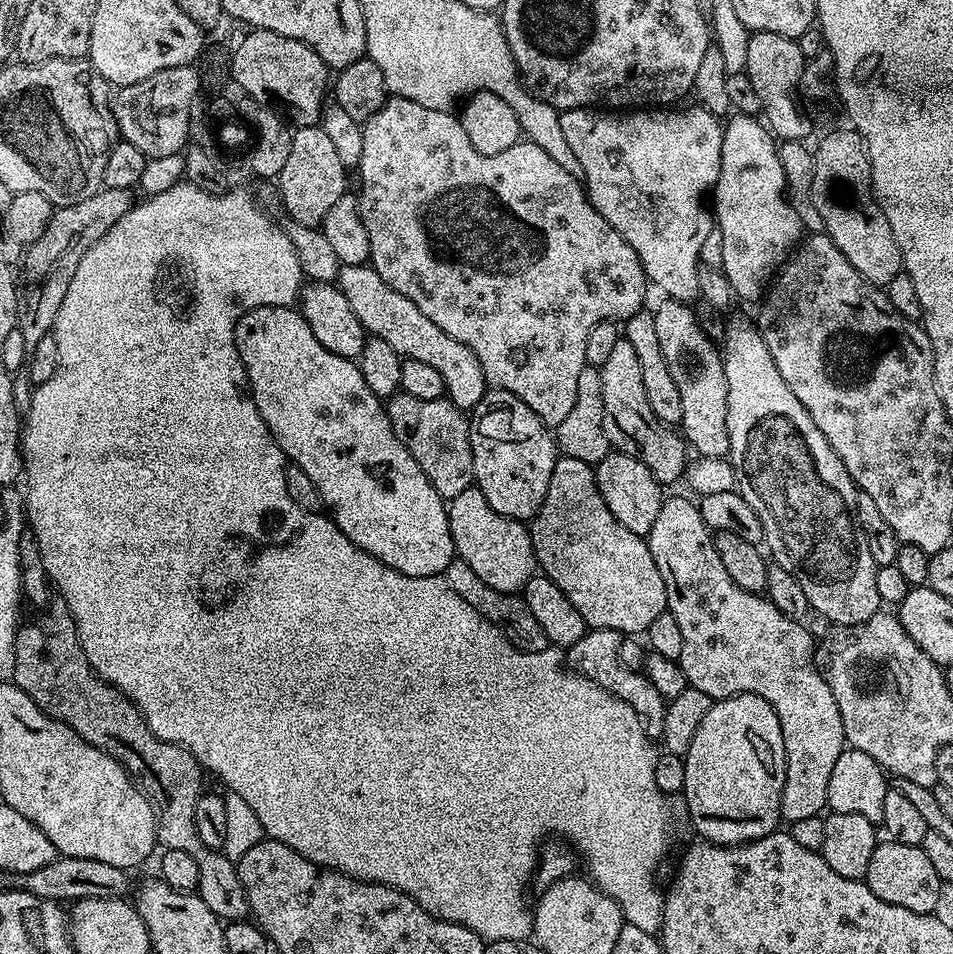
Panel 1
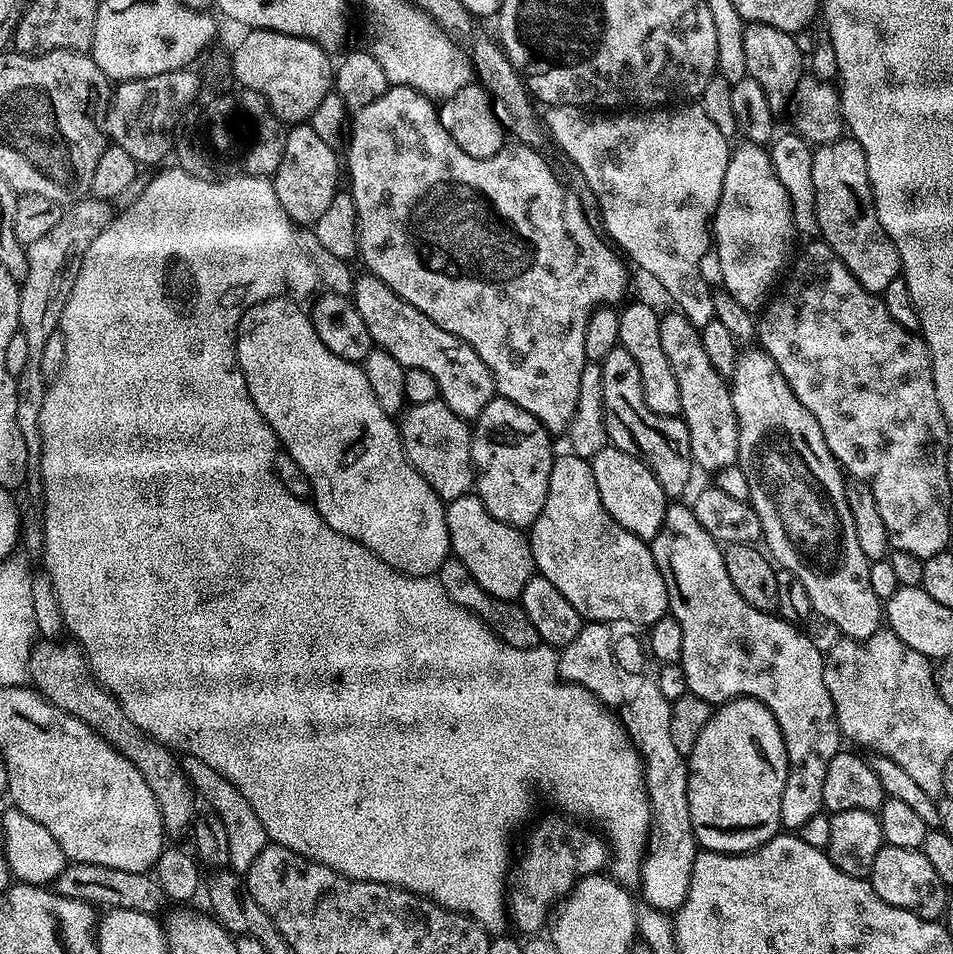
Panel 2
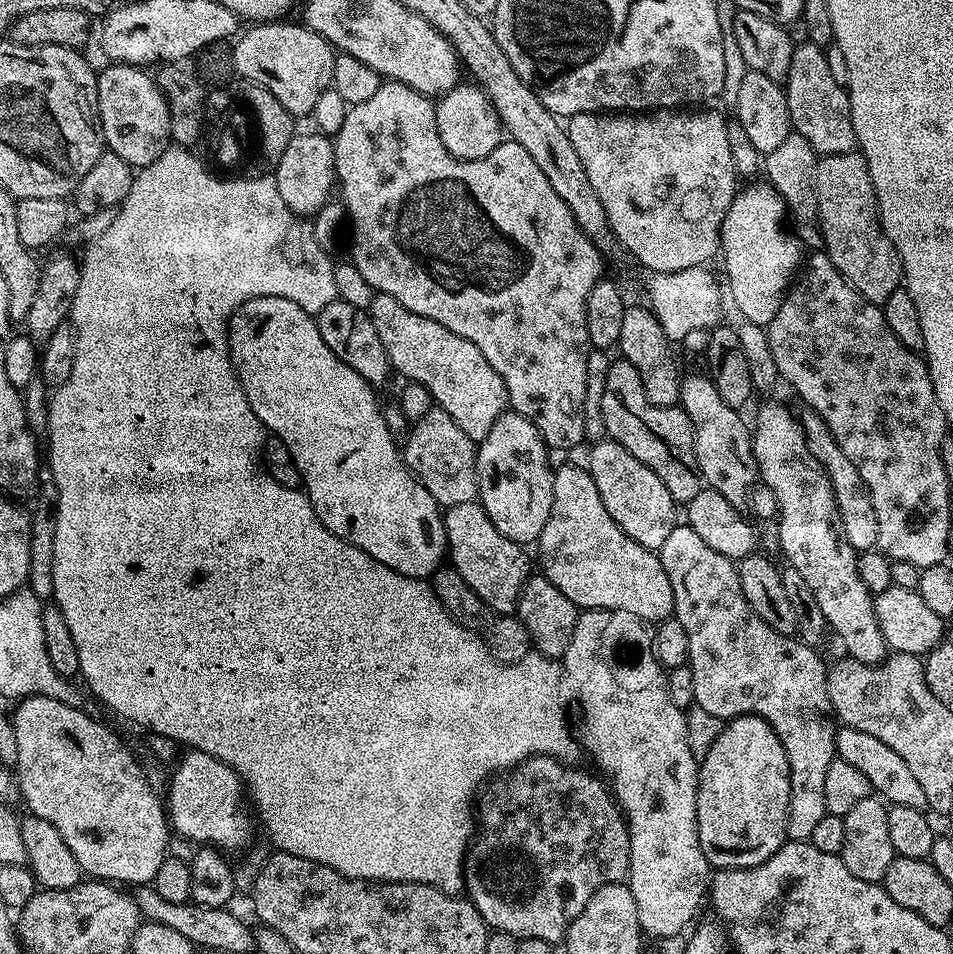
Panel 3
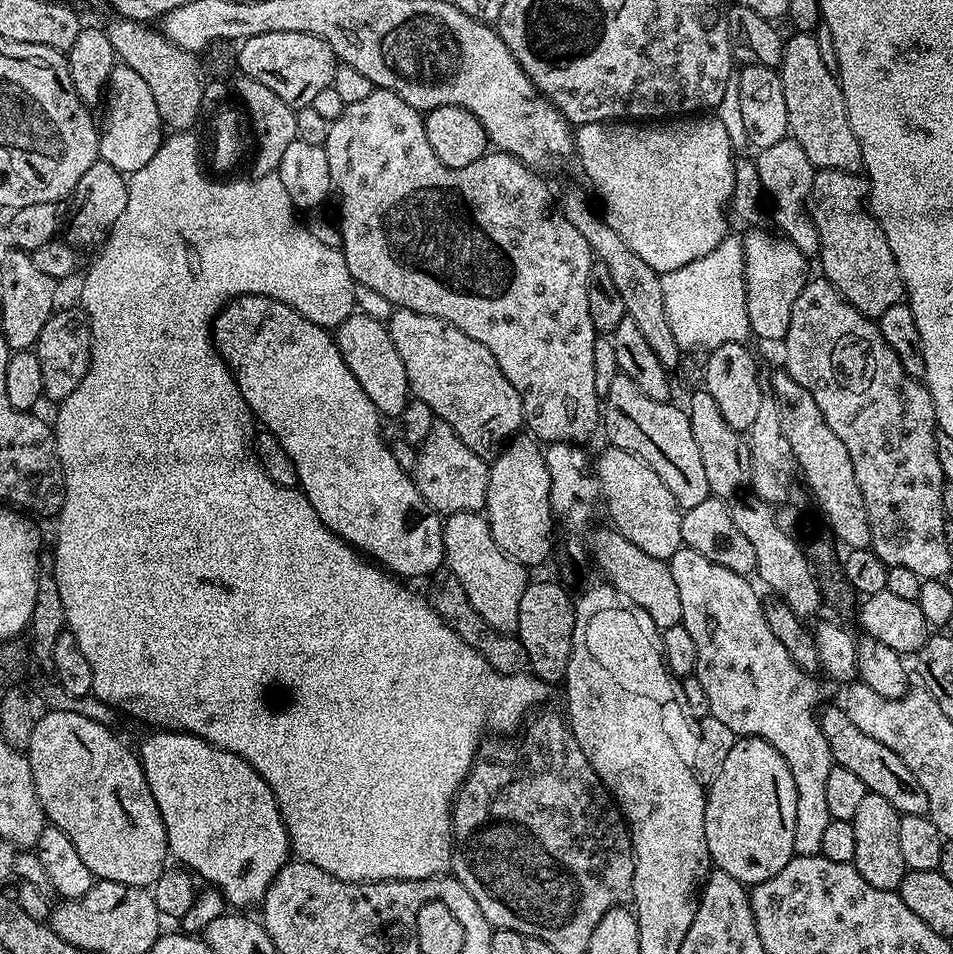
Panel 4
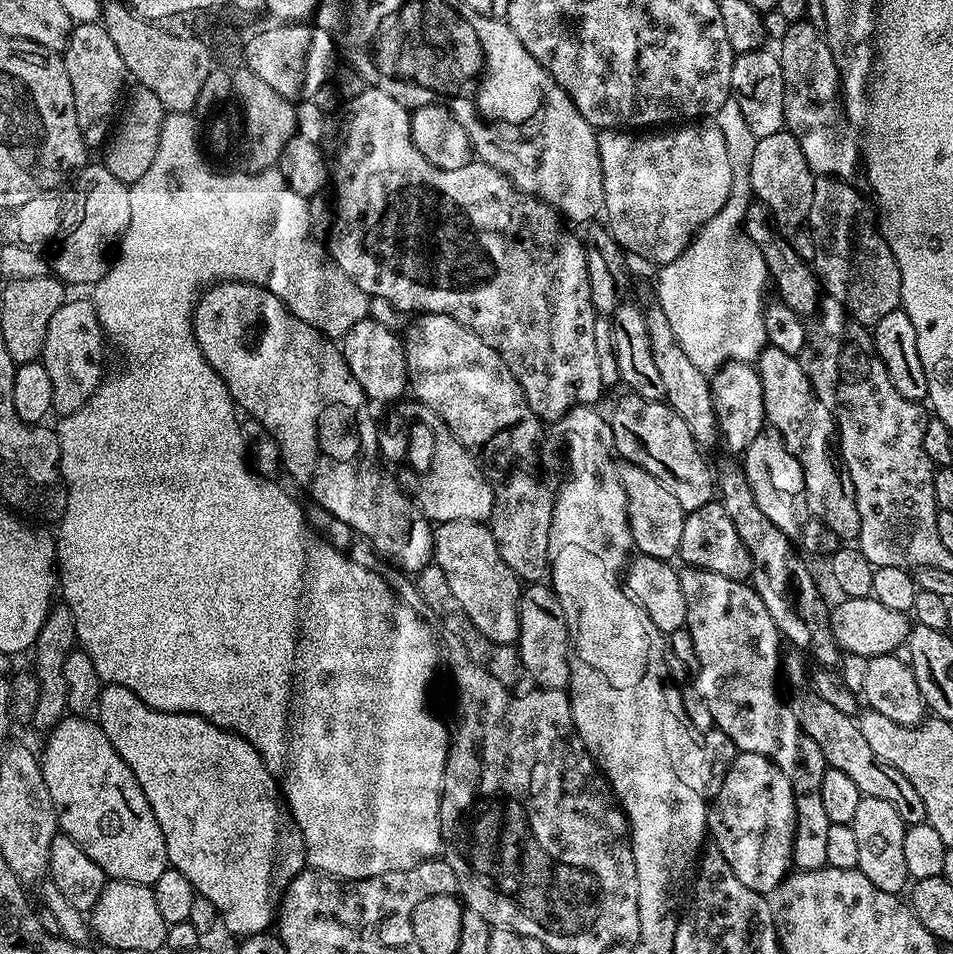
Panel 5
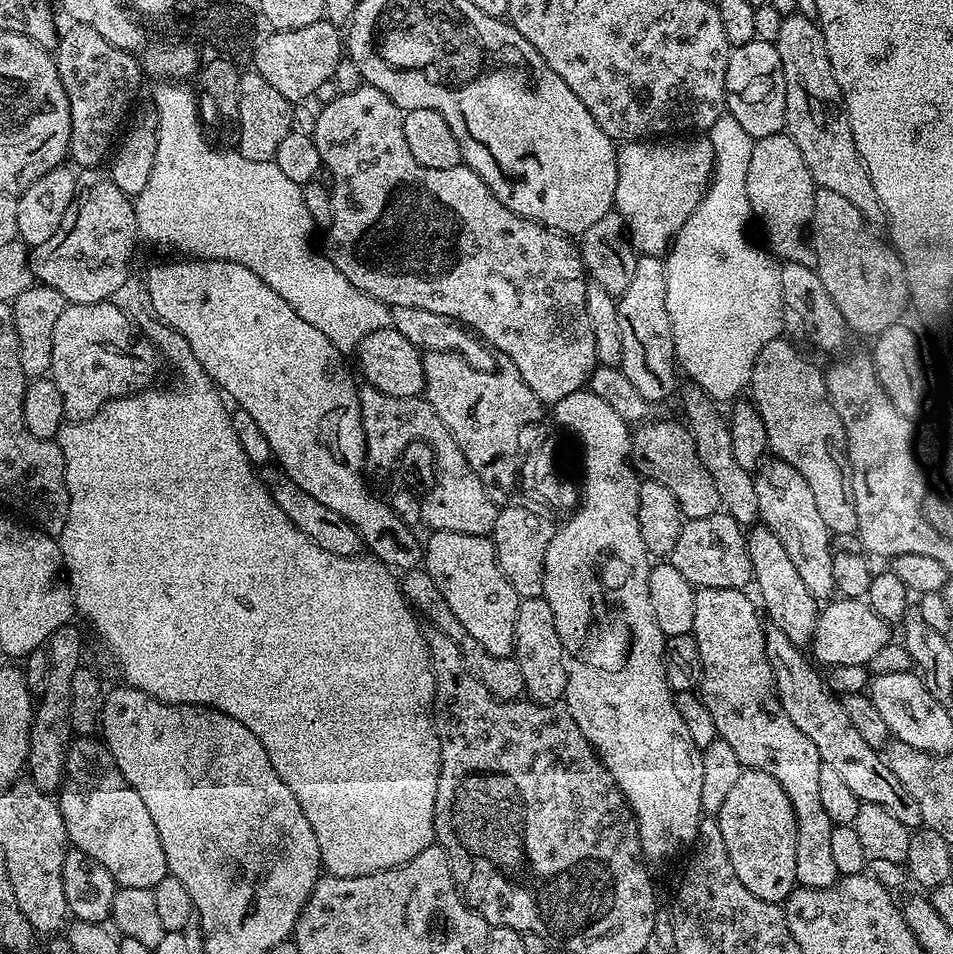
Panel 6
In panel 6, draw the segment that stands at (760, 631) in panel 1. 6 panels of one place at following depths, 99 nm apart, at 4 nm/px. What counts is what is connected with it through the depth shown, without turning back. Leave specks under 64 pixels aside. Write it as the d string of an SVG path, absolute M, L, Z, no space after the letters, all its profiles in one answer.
M701 588L696 592L691 635L698 642L704 671L698 692L706 702L706 710L710 710L714 717L717 737L734 746L734 754L738 754L741 766L753 772L765 772L786 790L786 798L790 798L790 806L796 815L794 870L797 885L829 888L836 883L838 873L834 866L834 849L830 846L834 826L818 799L820 755L814 742L790 722L776 698L770 662L766 658L766 624L748 594L739 588Z

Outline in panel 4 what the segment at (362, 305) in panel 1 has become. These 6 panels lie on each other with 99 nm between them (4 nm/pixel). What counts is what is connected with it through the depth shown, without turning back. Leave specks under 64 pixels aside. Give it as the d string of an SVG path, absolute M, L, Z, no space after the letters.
M396 308L386 323L390 338L394 342L394 350L398 350L398 358L402 358L402 366L406 366L406 378L408 379L411 395L417 400L426 402L426 406L430 406L432 413L442 422L446 422L450 426L450 430L454 430L454 434L458 434L458 438L462 438L462 442L466 442L466 446L470 446L470 450L474 450L485 458L491 457L494 450L499 449L505 442L513 439L525 427L524 407L518 390L514 390L514 386L510 386L510 378L506 378L506 374L502 374L498 362L494 362L494 354L490 354L490 350L486 350L486 346L482 346L482 342L474 342L474 338L470 338L462 330L450 326L444 320L426 314L418 314L409 308Z

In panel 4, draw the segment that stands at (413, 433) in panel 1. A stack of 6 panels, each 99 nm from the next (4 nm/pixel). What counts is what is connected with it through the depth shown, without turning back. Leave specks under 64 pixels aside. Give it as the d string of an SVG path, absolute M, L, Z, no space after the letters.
M437 419L430 434L418 448L418 466L410 473L416 489L437 514L453 512L480 512L486 502L490 464L480 456L446 422Z

